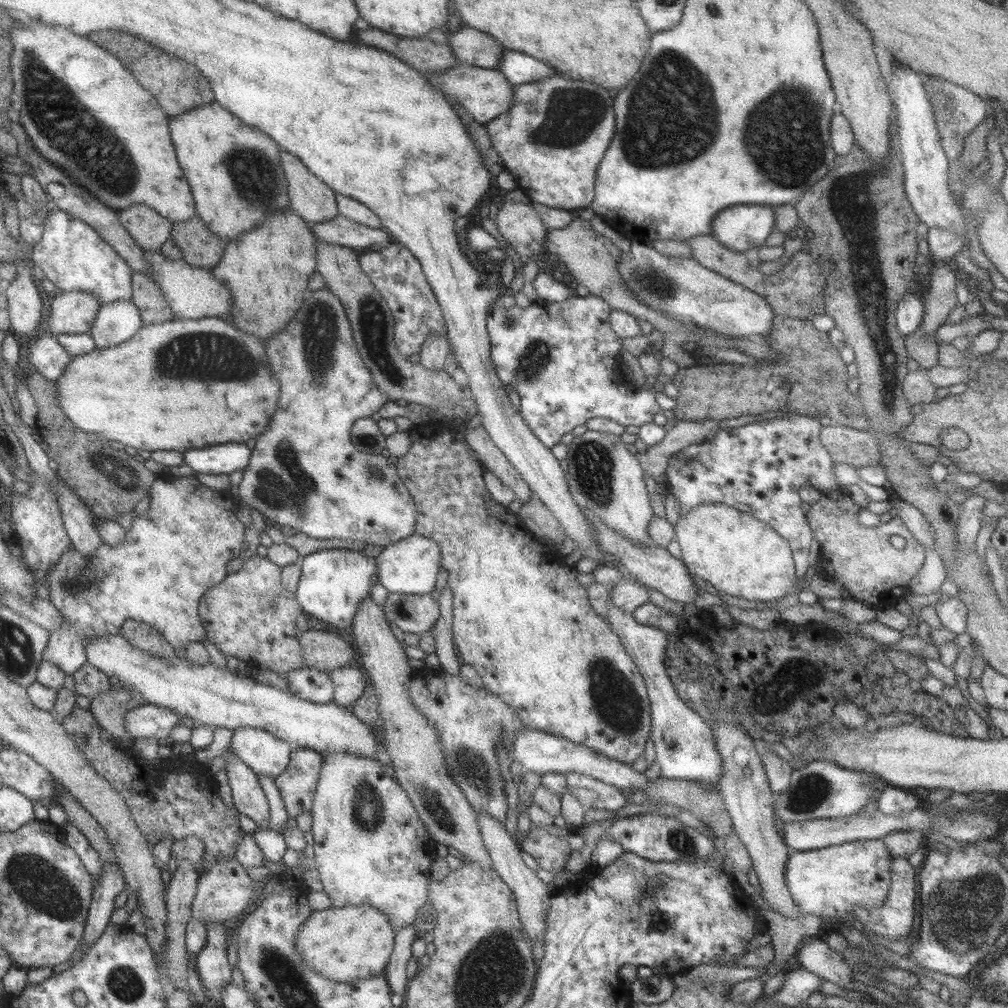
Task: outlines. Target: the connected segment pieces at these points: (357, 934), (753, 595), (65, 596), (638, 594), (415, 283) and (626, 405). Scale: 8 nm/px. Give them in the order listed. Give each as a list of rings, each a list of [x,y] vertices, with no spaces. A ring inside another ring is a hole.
[[[365,905],[314,911],[298,928],[296,953],[318,974],[334,982],[368,980],[385,972],[395,950],[395,933],[380,911]]]
[[[701,504],[688,514],[681,515],[675,529],[676,541],[682,553],[681,561],[690,573],[707,580],[718,591],[746,600],[771,602],[780,601],[794,587],[794,582],[797,580],[796,567],[788,542],[782,539],[782,536],[778,535],[769,524],[750,514],[725,504]]]
[[[162,474],[158,476],[158,480],[154,480],[152,488],[149,492],[151,494],[151,501],[148,510],[140,516],[133,518],[133,525],[126,534],[126,543],[118,545],[116,547],[109,546],[108,544],[102,542],[102,546],[98,548],[95,556],[82,556],[72,544],[70,544],[70,549],[66,550],[58,564],[47,574],[44,582],[47,588],[50,588],[50,600],[58,607],[58,610],[63,614],[65,618],[65,624],[63,628],[55,628],[51,635],[49,636],[48,644],[43,652],[43,660],[47,660],[52,664],[57,664],[58,668],[61,668],[65,674],[74,674],[84,663],[87,662],[85,648],[83,644],[88,639],[93,639],[94,637],[104,636],[106,633],[119,634],[119,628],[126,619],[134,619],[137,621],[144,621],[146,624],[155,627],[160,634],[176,649],[179,648],[183,650],[191,642],[196,642],[202,639],[207,639],[206,629],[202,626],[202,619],[199,617],[199,600],[202,595],[215,584],[222,582],[228,574],[226,570],[226,564],[228,560],[240,556],[244,551],[244,533],[246,533],[245,524],[240,520],[239,516],[236,514],[238,510],[238,501],[232,500],[233,495],[230,492],[214,492],[210,490],[200,482],[198,478],[193,476],[175,477],[172,474]]]
[[[629,575],[622,582],[613,586],[609,600],[620,610],[632,615],[638,607],[649,601],[649,592],[644,585]]]
[[[392,241],[378,252],[361,255],[359,261],[394,315],[394,342],[405,357],[419,353],[422,343],[430,335],[447,335],[442,307],[423,273],[420,261],[402,243]]]
[[[596,295],[588,296],[570,296],[562,302],[558,302],[558,314],[550,314],[546,308],[542,306],[536,306],[536,302],[531,304],[529,307],[521,308],[518,305],[511,306],[510,308],[503,307],[498,301],[494,301],[490,305],[489,315],[487,318],[487,331],[489,332],[489,341],[491,344],[491,361],[493,368],[500,379],[503,386],[506,386],[508,390],[516,390],[518,396],[520,397],[521,409],[520,412],[524,420],[526,420],[526,425],[530,428],[530,431],[546,446],[547,448],[552,448],[556,444],[562,443],[562,437],[565,434],[572,433],[575,427],[586,425],[587,422],[592,418],[602,418],[614,420],[617,424],[622,427],[636,426],[640,427],[646,422],[651,422],[654,416],[661,412],[662,409],[656,401],[656,396],[654,393],[648,389],[638,387],[635,382],[626,377],[626,372],[621,364],[621,354],[623,346],[623,338],[614,332],[611,327],[609,316],[613,308],[602,298]]]

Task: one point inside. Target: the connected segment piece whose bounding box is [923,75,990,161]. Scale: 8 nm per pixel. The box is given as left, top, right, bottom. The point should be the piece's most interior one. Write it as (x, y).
(958, 111)

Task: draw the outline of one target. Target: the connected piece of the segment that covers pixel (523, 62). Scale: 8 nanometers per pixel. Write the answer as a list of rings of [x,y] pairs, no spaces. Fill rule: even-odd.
[[[508,49],[497,64],[497,69],[506,77],[508,82],[517,85],[535,81],[547,76],[560,75],[554,68],[541,60],[526,54]]]

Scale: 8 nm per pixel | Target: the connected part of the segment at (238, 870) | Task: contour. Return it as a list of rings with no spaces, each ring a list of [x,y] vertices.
[[[235,856],[217,862],[212,868],[209,868],[206,873],[201,874],[190,918],[200,920],[202,924],[206,924],[206,922],[222,923],[242,917],[244,909],[252,903],[254,882]]]

